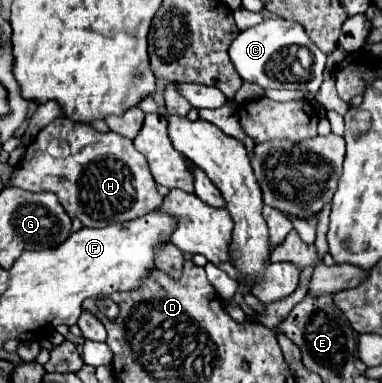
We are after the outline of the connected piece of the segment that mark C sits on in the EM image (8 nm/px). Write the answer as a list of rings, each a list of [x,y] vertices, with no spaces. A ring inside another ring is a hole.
[[[268,18],[258,26],[252,26],[236,36],[236,40],[230,44],[230,60],[242,80],[254,82],[264,90],[270,88],[288,88],[288,90],[308,90],[312,96],[318,92],[322,84],[322,72],[326,64],[326,54],[320,52],[312,40],[306,36],[304,28],[292,20],[284,18]],[[308,48],[312,54],[312,68],[304,70],[302,74],[294,72],[294,62],[298,60],[298,50]]]

